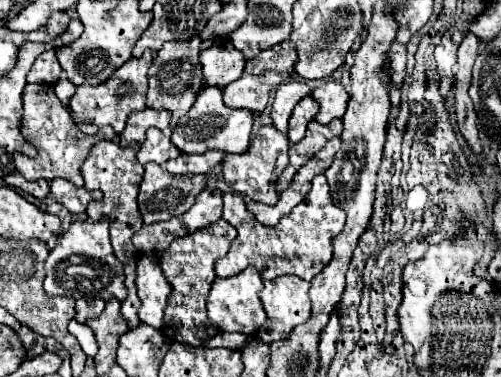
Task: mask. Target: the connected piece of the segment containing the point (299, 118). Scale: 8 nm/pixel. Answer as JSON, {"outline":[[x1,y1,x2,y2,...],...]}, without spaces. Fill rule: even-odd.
{"outline":[[305,96,301,102,297,102,293,116,289,120,289,132,287,132,287,136,293,144,305,136,305,128,315,118,317,112,319,112,319,106,311,96]]}

